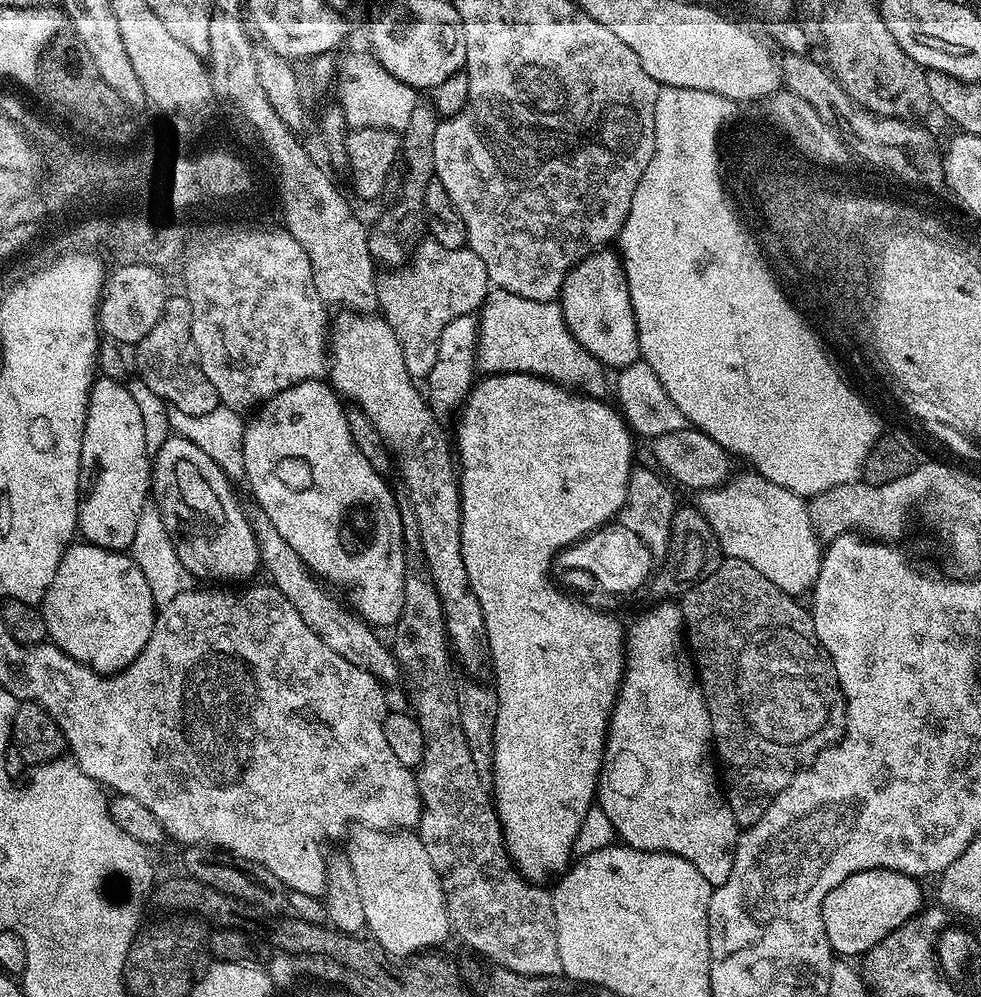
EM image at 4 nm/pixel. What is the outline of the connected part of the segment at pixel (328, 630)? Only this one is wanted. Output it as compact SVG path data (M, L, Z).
M249 503L246 511L250 526L254 530L254 538L258 542L260 566L265 573L268 571L268 576L272 579L269 580L271 587L279 590L290 602L290 606L294 606L294 610L298 610L298 614L302 614L302 622L306 622L306 626L310 626L310 630L314 630L314 634L318 634L318 638L322 638L322 642L326 642L326 646L330 646L330 650L334 650L334 654L342 654L342 658L346 658L346 662L366 670L375 676L377 681L388 686L395 685L396 679L399 681L402 676L400 663L393 656L391 647L385 641L383 644L375 636L377 633L374 631L373 625L367 624L365 620L360 619L346 608L344 610L326 594L322 588L324 586L313 573L308 571L302 558L298 554L294 554L294 546L290 546L290 542L286 542L286 538L282 538L282 534L278 534L274 522L270 522L270 518L266 518L266 514L260 509L259 504Z

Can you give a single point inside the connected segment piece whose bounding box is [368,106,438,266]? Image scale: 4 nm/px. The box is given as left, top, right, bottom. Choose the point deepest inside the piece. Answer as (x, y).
(393, 242)

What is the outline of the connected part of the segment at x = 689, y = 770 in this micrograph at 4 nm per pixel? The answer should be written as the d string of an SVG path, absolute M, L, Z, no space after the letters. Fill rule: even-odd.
M656 602L645 616L636 620L633 628L626 632L626 659L624 661L624 677L620 679L620 692L616 695L616 705L608 723L608 737L604 743L604 765L600 767L600 780L596 784L596 800L600 811L608 819L610 828L616 832L623 843L646 850L647 852L669 852L686 858L713 886L726 882L730 878L730 870L734 866L734 854L738 839L738 825L728 805L727 795L718 783L718 768L714 763L714 741L712 739L712 719L704 701L704 691L700 688L698 673L694 667L693 657L686 647L686 629L684 615L676 602Z

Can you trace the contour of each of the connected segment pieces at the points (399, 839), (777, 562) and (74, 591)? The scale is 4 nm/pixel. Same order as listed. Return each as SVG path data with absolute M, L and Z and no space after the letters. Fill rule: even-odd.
M356 826L347 833L348 848L346 847L346 855L350 866L354 870L354 878L358 878L358 891L362 894L362 907L366 913L366 922L368 923L367 931L370 936L377 940L383 948L388 951L389 956L393 958L408 958L404 956L412 956L415 952L420 952L423 948L432 948L435 944L440 944L447 938L448 932L450 936L450 921L448 918L448 903L444 900L444 891L440 885L438 874L434 870L434 862L430 862L430 854L426 854L426 846L419 838L419 835L412 830L385 830L382 828L365 828Z
M733 475L719 488L705 488L694 500L695 507L710 522L727 559L750 562L758 574L770 578L778 590L800 598L818 578L822 541L810 522L805 497L770 482L765 476Z
M76 542L58 562L54 580L42 601L42 611L51 643L92 671L111 674L128 668L142 654L152 637L158 605L150 594L146 574L142 574L128 552Z

